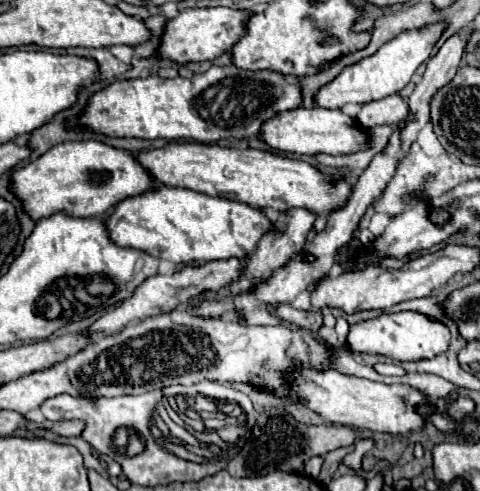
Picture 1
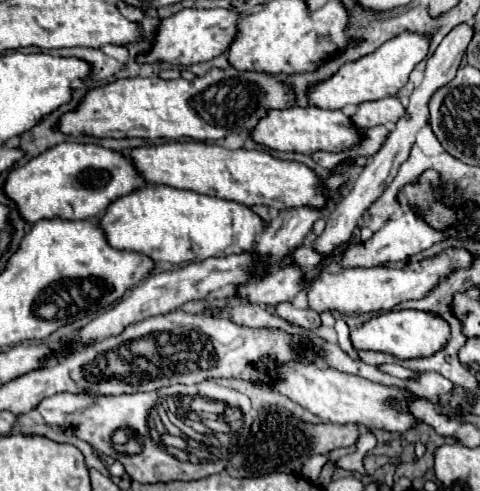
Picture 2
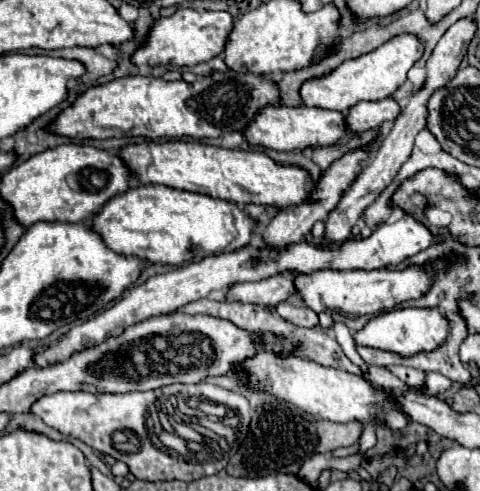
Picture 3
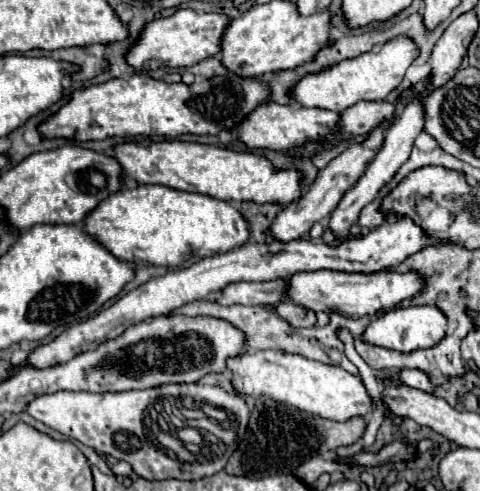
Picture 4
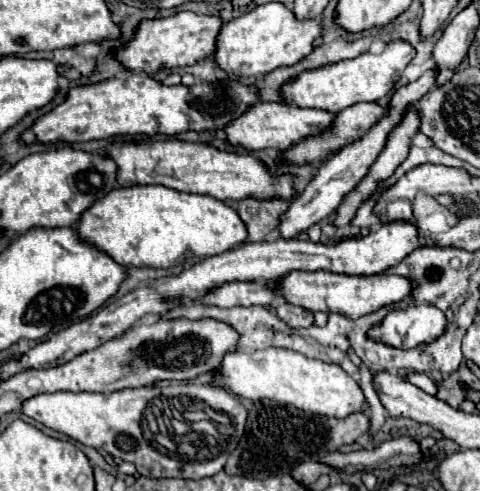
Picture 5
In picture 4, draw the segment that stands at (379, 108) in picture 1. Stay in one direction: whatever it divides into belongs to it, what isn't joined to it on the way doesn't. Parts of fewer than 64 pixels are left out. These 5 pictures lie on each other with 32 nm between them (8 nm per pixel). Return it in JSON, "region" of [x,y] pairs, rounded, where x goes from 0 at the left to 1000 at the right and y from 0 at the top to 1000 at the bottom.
{"region":[[[746,208],[729,216],[708,244],[708,269],[721,277],[767,273],[800,244],[817,248],[825,236],[821,208]]]}

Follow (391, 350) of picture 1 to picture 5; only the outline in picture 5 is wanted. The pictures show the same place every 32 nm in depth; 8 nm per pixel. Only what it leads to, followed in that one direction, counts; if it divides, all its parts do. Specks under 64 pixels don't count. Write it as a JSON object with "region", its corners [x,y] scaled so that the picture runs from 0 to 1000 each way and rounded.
{"region":[[[875,619],[858,627],[813,631],[788,660],[767,672],[767,684],[821,709],[867,709],[908,692],[925,668],[925,640],[908,623]]]}

